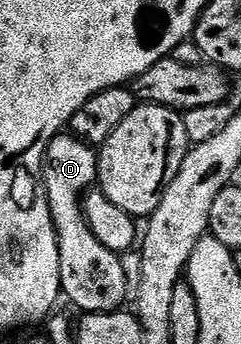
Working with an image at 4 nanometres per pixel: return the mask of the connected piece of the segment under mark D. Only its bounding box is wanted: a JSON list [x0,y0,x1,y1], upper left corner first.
[44,132,130,314]

